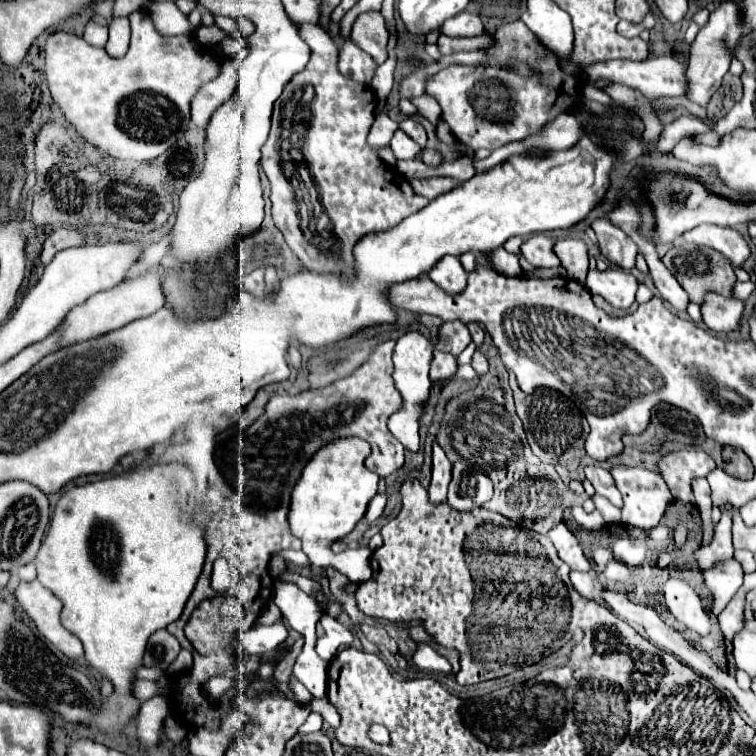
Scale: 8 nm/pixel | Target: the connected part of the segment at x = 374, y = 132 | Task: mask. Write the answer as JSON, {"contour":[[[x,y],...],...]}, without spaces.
{"contour":[[[382,114],[374,120],[372,128],[370,128],[370,134],[368,134],[368,144],[372,150],[376,148],[384,148],[384,146],[390,146],[390,140],[392,140],[392,134],[398,130],[398,124],[394,120],[390,120],[388,114]]]}

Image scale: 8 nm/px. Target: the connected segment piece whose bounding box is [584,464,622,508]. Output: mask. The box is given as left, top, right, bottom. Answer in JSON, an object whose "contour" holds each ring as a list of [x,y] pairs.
{"contour":[[[588,464],[584,468],[584,472],[586,472],[586,478],[592,482],[592,486],[594,486],[594,490],[598,494],[606,496],[618,508],[622,506],[622,496],[620,496],[618,488],[614,484],[614,478],[612,478],[612,474],[608,470],[604,470],[600,464]]]}

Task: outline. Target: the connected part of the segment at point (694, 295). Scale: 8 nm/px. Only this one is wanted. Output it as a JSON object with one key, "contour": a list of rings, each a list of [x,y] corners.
{"contour":[[[676,244],[672,246],[664,256],[662,256],[664,266],[670,270],[670,274],[680,282],[680,286],[688,292],[690,302],[702,306],[704,298],[708,292],[716,292],[720,296],[732,298],[734,294],[734,284],[736,284],[736,276],[732,270],[730,260],[726,260],[726,256],[722,256],[720,252],[714,252],[712,248],[702,248],[698,244]]]}

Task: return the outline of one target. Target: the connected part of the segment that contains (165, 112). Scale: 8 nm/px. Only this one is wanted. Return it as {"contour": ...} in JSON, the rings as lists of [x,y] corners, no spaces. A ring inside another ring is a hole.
{"contour":[[[144,12],[130,14],[132,26],[132,40],[126,56],[110,58],[104,48],[94,48],[74,34],[54,32],[46,40],[46,80],[52,92],[54,102],[64,112],[66,120],[94,146],[102,152],[120,158],[120,160],[154,160],[162,152],[174,146],[176,134],[184,132],[190,118],[190,100],[192,96],[210,80],[220,74],[220,62],[214,58],[212,50],[204,48],[204,56],[192,34],[182,36],[160,36],[154,30],[150,16]],[[136,96],[162,96],[162,100],[170,104],[122,104],[132,102]]]}

